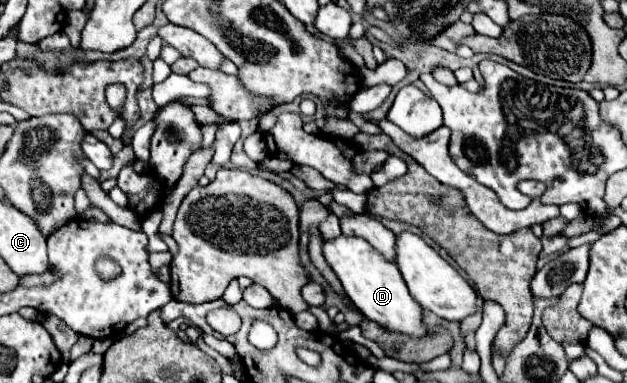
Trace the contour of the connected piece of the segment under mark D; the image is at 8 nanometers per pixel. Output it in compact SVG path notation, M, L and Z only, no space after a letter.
M341 235L333 241L325 241L323 255L331 269L337 273L339 281L343 283L343 289L349 295L349 299L369 321L381 325L391 333L401 333L413 339L427 335L427 327L423 323L423 309L411 297L397 265L383 259L383 255L377 249L373 249L365 239Z

